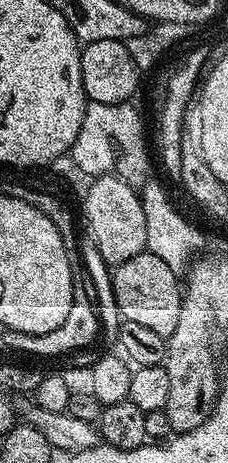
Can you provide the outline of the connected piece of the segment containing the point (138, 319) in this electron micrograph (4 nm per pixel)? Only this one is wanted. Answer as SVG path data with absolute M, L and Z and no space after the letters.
M145 250L113 268L112 275L114 280L110 283L110 291L114 294L114 303L123 320L144 325L165 337L174 332L176 325L180 325L184 287L179 272L168 269L168 261L160 261L160 257Z

